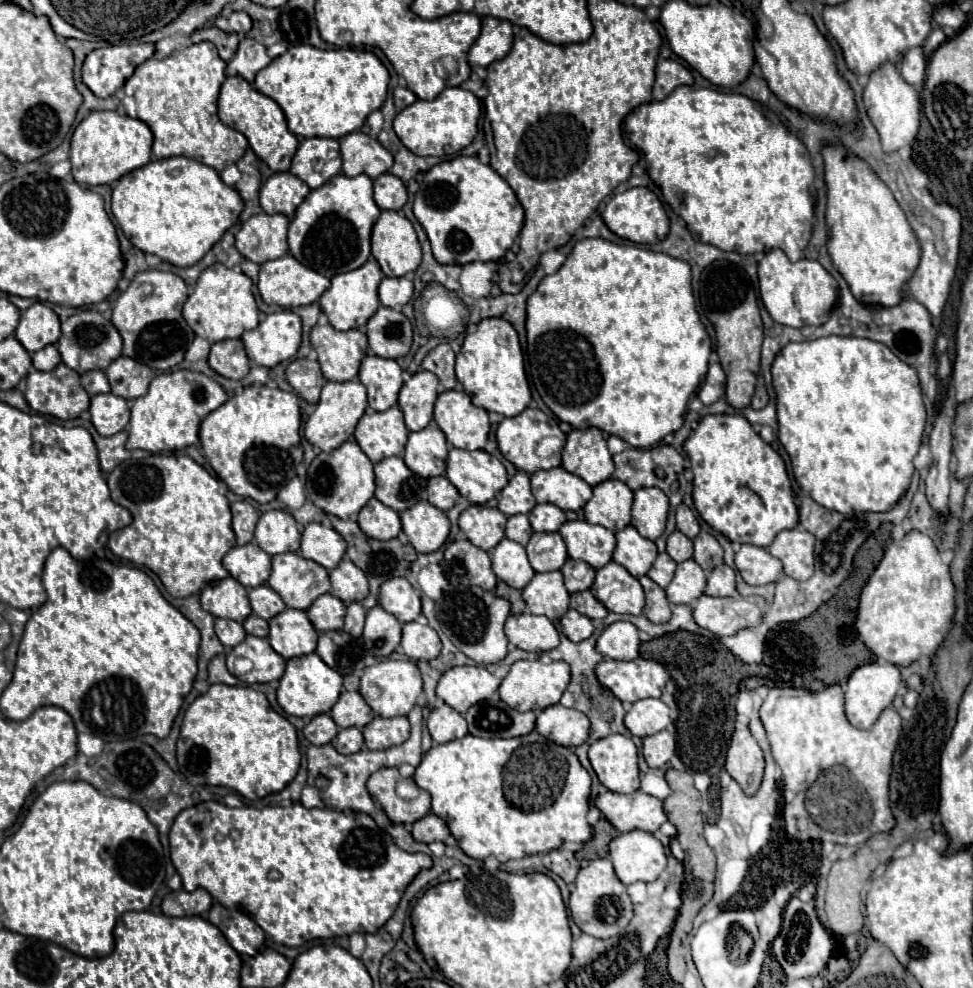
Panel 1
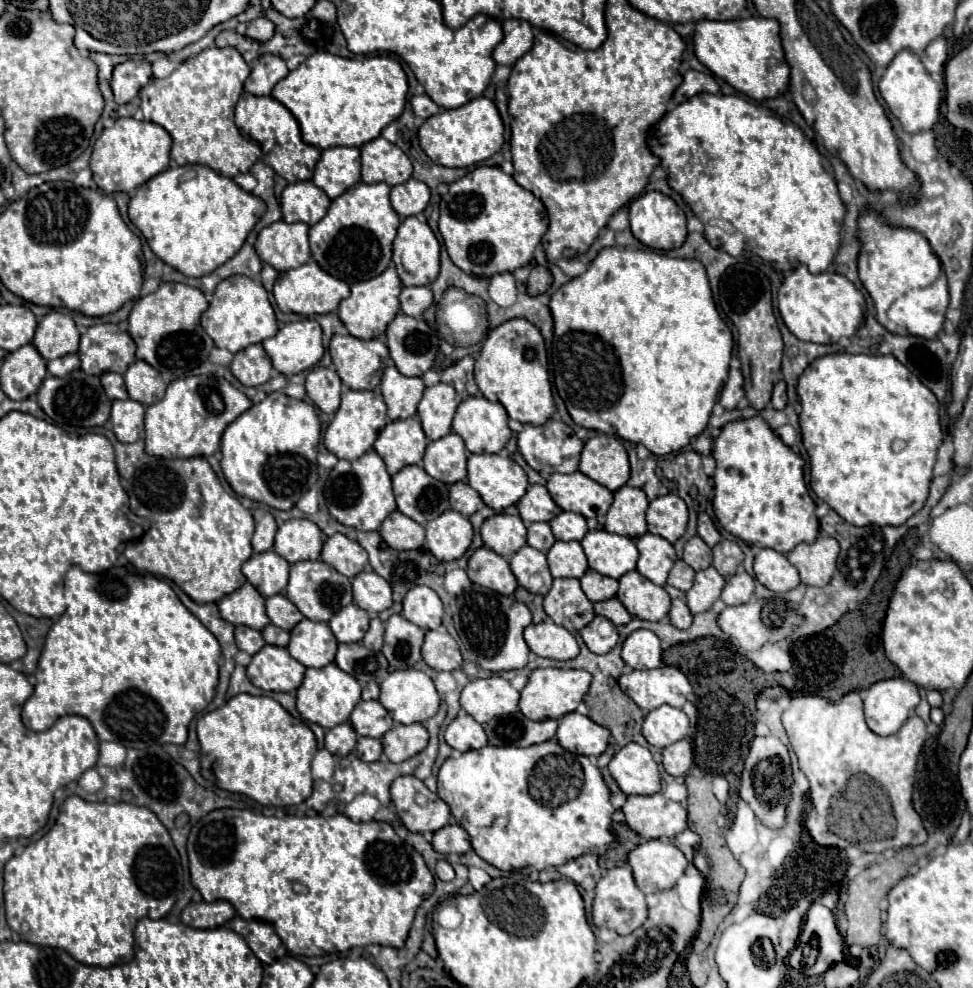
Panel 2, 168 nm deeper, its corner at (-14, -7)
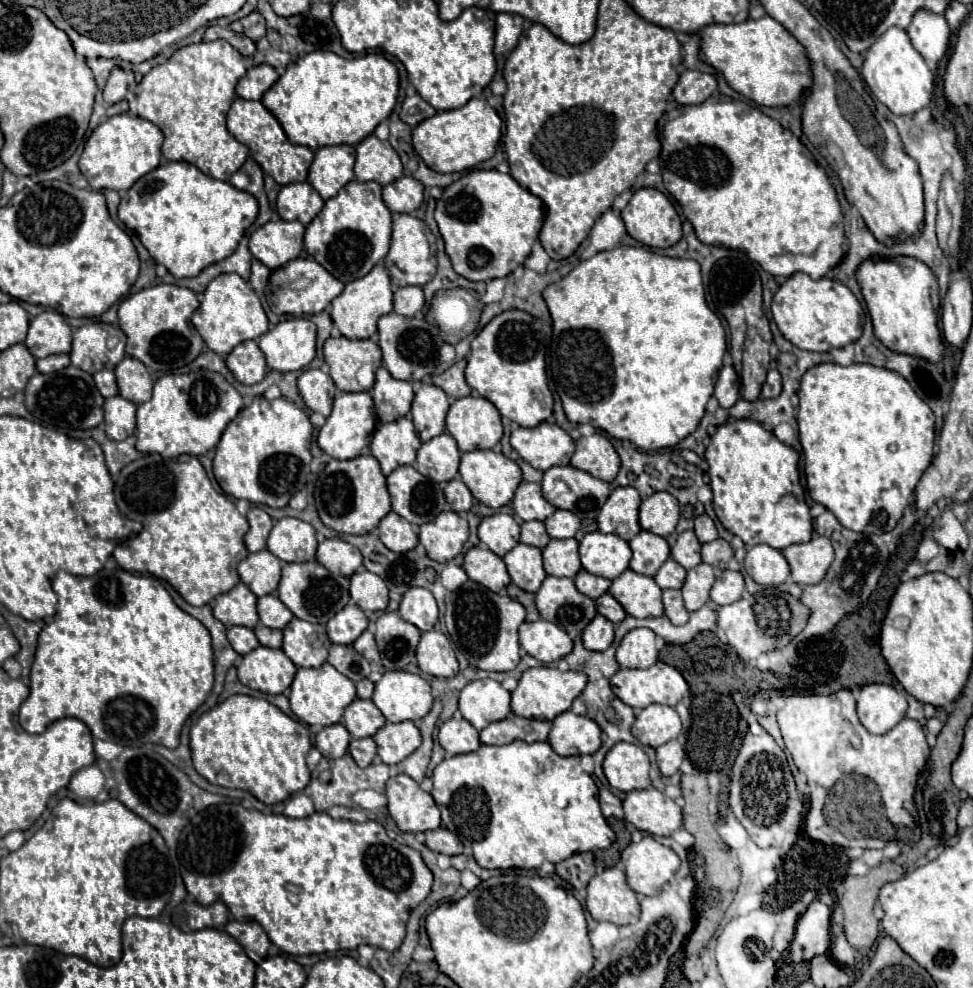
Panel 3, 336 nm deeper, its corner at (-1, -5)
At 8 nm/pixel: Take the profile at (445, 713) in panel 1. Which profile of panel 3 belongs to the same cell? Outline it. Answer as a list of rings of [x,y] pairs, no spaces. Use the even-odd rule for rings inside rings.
[[[455,712],[453,718],[449,718],[439,728],[437,740],[445,748],[445,752],[449,752],[453,756],[475,752],[481,746],[479,732],[467,720],[463,720],[463,716],[459,712]]]

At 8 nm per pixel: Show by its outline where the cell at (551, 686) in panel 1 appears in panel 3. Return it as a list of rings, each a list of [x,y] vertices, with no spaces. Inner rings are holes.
[[[539,666],[539,668],[529,668],[523,672],[519,686],[513,692],[511,698],[511,710],[517,716],[523,718],[539,718],[539,720],[553,720],[555,716],[567,712],[573,704],[573,700],[583,692],[587,686],[587,676],[583,672],[561,672],[557,668],[549,666]]]

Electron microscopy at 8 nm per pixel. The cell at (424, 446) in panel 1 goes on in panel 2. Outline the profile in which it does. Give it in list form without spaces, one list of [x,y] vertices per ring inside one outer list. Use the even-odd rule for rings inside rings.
[[[446,434],[440,440],[428,442],[426,446],[426,454],[424,454],[424,470],[436,478],[442,480],[446,484],[454,484],[454,482],[462,482],[466,480],[466,446],[464,440],[458,434]]]

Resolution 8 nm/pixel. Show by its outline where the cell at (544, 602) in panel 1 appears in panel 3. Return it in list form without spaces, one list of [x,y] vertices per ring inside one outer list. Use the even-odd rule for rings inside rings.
[[[547,576],[535,594],[541,618],[553,622],[571,638],[581,636],[587,624],[597,616],[595,600],[583,596],[571,578]]]

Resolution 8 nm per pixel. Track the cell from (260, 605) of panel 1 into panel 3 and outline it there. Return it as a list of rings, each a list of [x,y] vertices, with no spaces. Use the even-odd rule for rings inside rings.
[[[275,594],[261,596],[259,602],[257,602],[257,610],[259,610],[261,624],[267,626],[267,628],[283,630],[293,620],[291,610]]]

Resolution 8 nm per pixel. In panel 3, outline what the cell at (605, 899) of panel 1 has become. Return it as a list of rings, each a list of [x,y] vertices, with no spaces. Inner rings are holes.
[[[621,866],[607,868],[595,874],[587,886],[587,910],[595,920],[607,920],[613,924],[635,924],[641,908],[635,892],[625,882],[625,870]]]

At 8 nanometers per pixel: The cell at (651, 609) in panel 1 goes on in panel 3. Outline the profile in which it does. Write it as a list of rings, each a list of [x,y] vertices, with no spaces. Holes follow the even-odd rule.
[[[663,590],[663,604],[665,604],[665,616],[675,624],[681,626],[689,620],[689,612],[683,604],[681,590]]]

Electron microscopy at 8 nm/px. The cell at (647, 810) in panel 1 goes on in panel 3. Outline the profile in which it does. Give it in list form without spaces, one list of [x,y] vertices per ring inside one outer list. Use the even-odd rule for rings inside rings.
[[[657,788],[633,790],[623,802],[625,820],[653,836],[671,836],[683,826],[683,810]]]

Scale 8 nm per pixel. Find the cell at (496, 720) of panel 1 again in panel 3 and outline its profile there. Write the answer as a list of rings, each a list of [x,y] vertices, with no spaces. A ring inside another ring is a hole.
[[[511,714],[509,718],[501,722],[493,722],[485,730],[481,730],[481,742],[495,746],[509,744],[513,740],[539,742],[539,740],[547,740],[549,730],[551,730],[551,722],[547,720],[527,720]]]

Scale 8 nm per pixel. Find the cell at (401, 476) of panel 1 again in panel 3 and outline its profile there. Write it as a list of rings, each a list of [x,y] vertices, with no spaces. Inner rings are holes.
[[[399,466],[387,476],[393,512],[407,522],[421,526],[447,510],[447,500],[437,482],[419,474],[413,466]]]

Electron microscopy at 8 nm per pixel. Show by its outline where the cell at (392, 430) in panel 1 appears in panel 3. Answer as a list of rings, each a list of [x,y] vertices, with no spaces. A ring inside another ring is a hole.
[[[399,418],[391,424],[381,424],[371,440],[371,454],[379,460],[381,470],[389,476],[403,464],[413,464],[421,440],[409,418]]]

